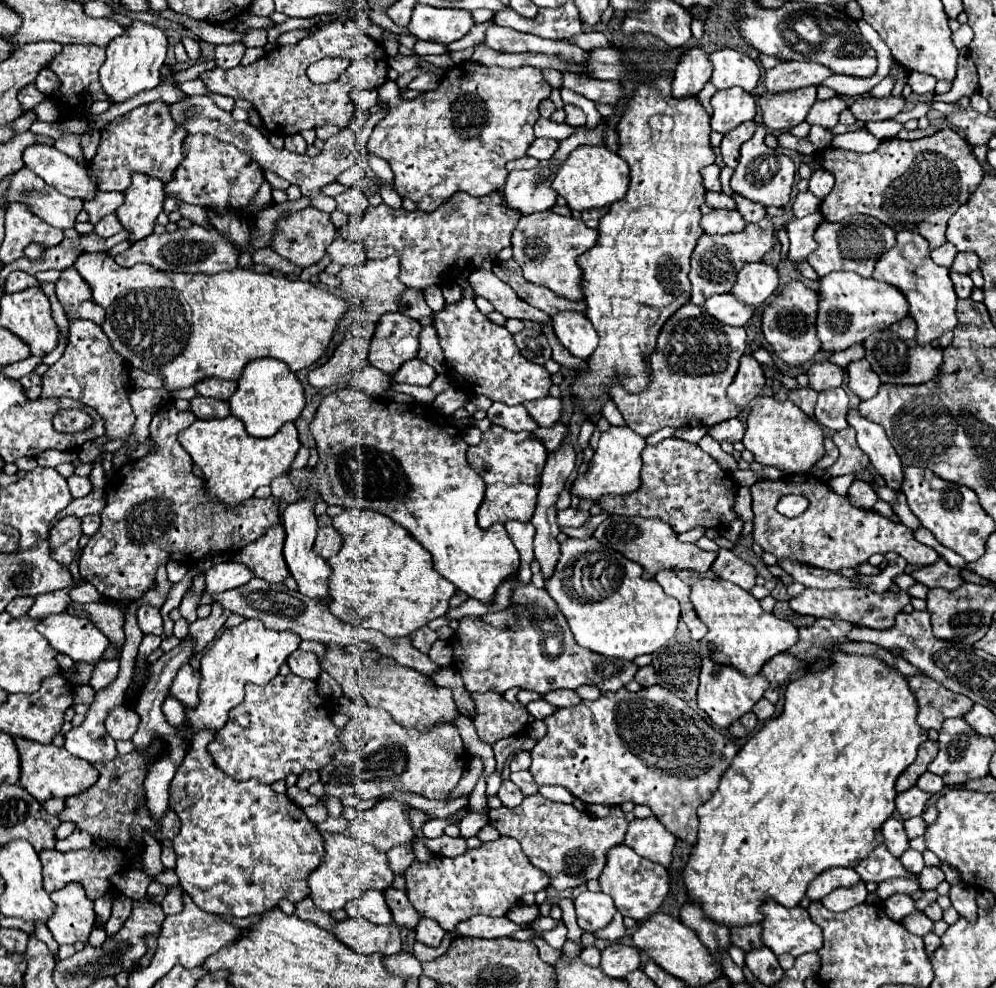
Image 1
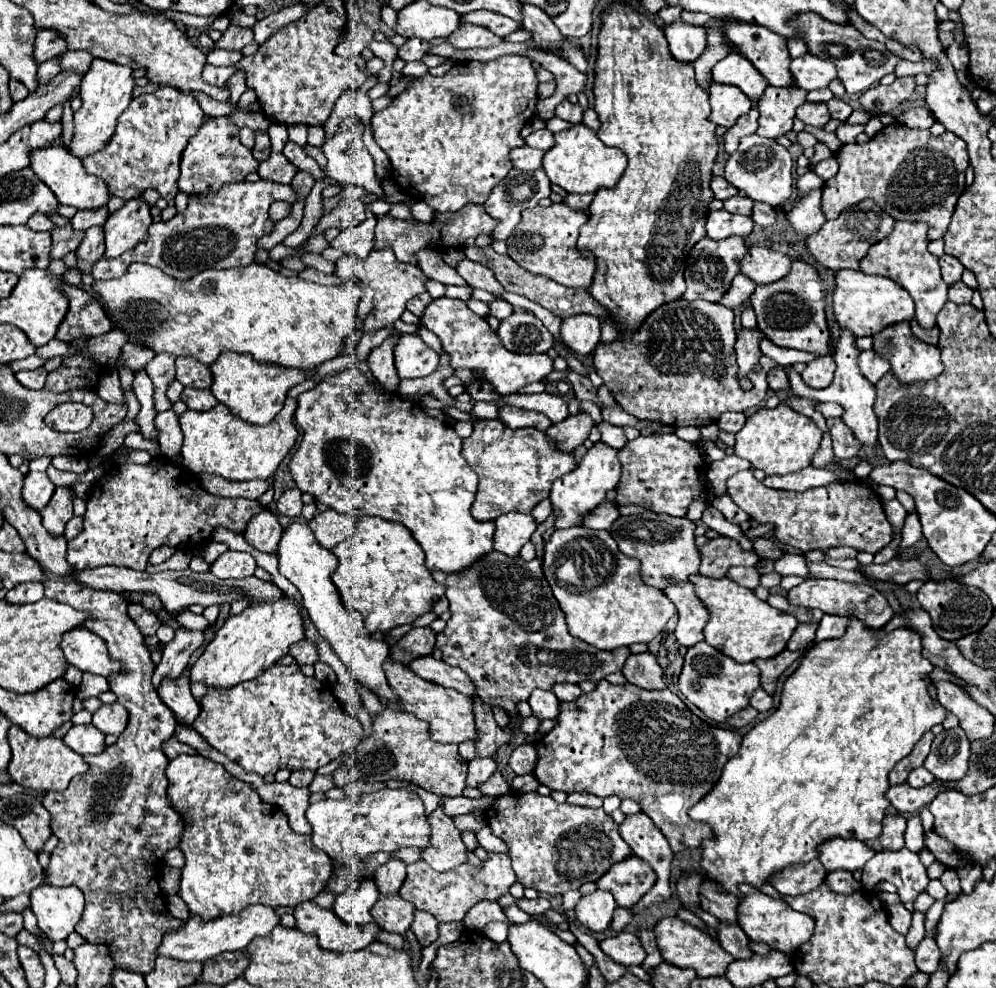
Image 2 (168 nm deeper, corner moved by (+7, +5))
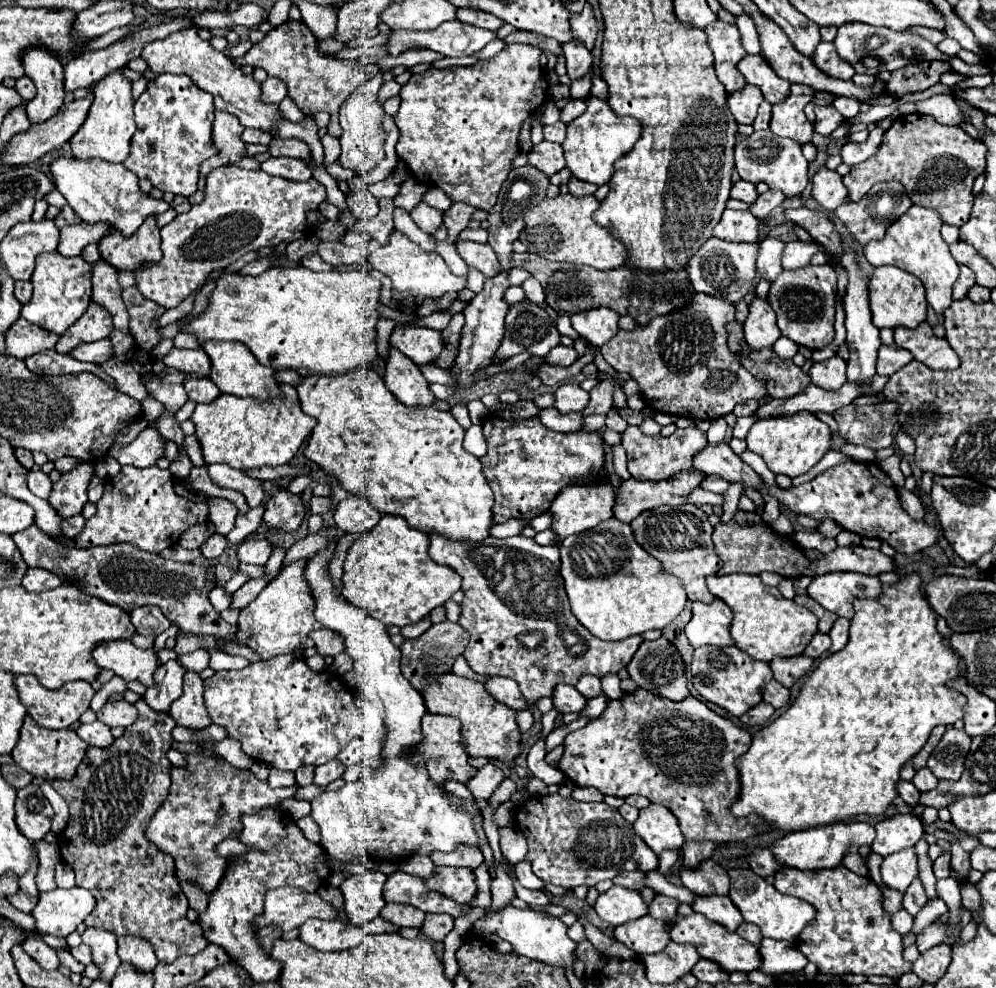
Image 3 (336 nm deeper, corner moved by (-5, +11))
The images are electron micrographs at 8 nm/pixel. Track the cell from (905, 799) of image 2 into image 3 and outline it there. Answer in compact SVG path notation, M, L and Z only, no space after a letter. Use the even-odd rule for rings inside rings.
M898 781L896 783L896 789L900 793L900 797L908 803L908 805L918 805L918 799L920 799L920 791L914 787L912 781Z

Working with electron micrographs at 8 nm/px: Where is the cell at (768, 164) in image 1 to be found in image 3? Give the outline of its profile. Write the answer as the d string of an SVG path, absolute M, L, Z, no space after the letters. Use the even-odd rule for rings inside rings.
M754 131L734 147L736 171L740 179L750 183L766 183L770 189L780 189L786 197L800 195L808 185L808 161L802 155L800 143L772 135L772 131Z

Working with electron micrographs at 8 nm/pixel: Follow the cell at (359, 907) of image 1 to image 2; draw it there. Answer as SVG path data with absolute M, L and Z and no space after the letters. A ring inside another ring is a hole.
M372 879L352 883L344 893L336 895L332 911L350 925L366 925L372 921L370 909L378 901L378 889Z

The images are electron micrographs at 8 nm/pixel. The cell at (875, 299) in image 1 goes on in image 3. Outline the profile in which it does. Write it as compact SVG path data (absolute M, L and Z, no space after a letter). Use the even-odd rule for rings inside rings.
M874 267L870 281L868 281L868 299L870 299L870 311L872 321L878 329L882 327L918 327L922 321L926 321L926 295L924 285L920 279L916 279L912 273L906 273L898 267Z

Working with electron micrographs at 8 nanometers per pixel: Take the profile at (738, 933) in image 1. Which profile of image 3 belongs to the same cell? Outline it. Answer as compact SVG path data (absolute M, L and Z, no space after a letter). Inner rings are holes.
M706 859L696 869L682 867L680 877L682 877L684 887L704 897L706 895L728 895L730 885L732 885L728 871L712 859Z

